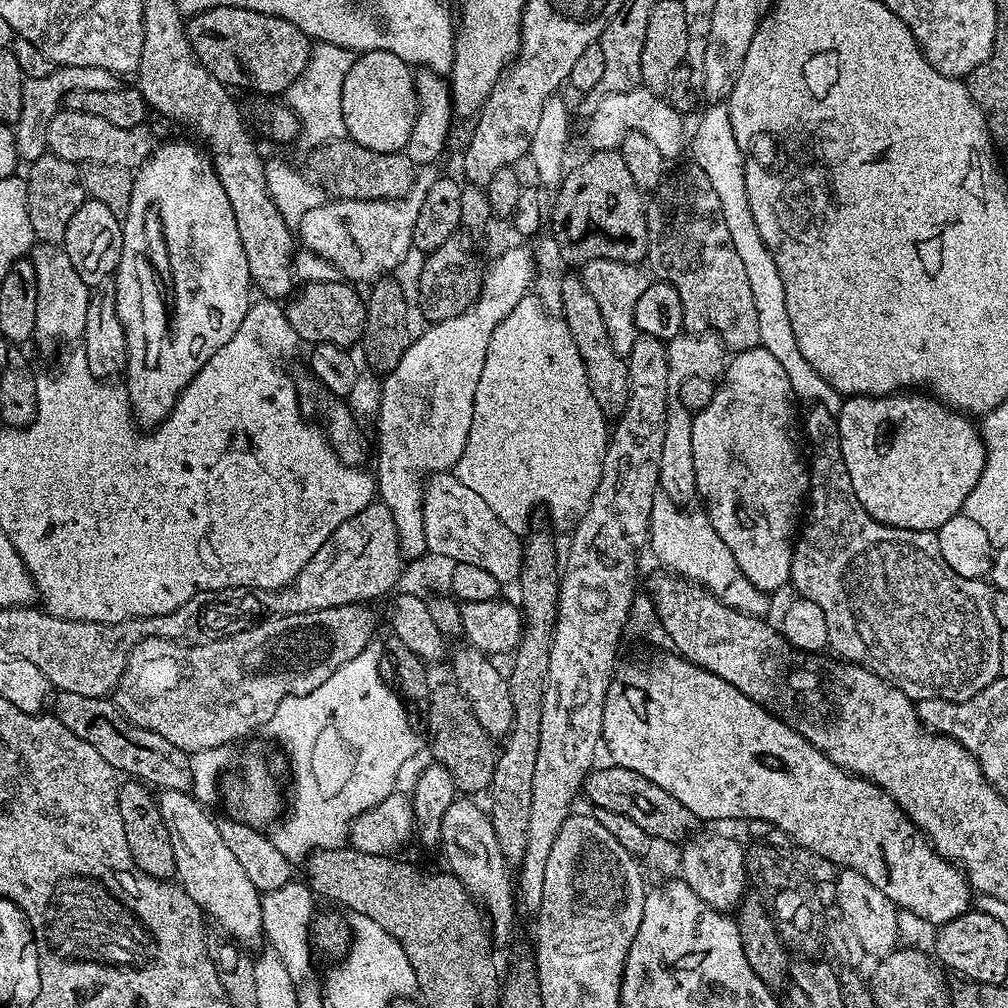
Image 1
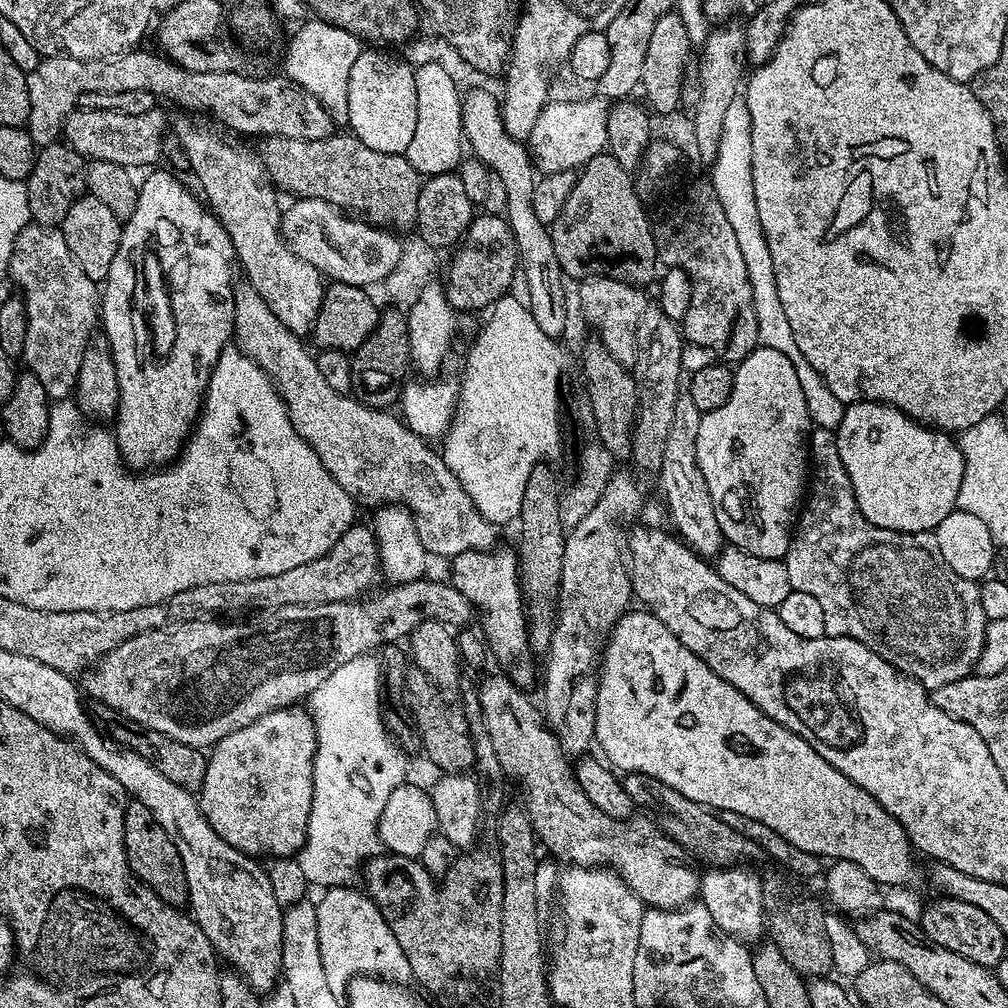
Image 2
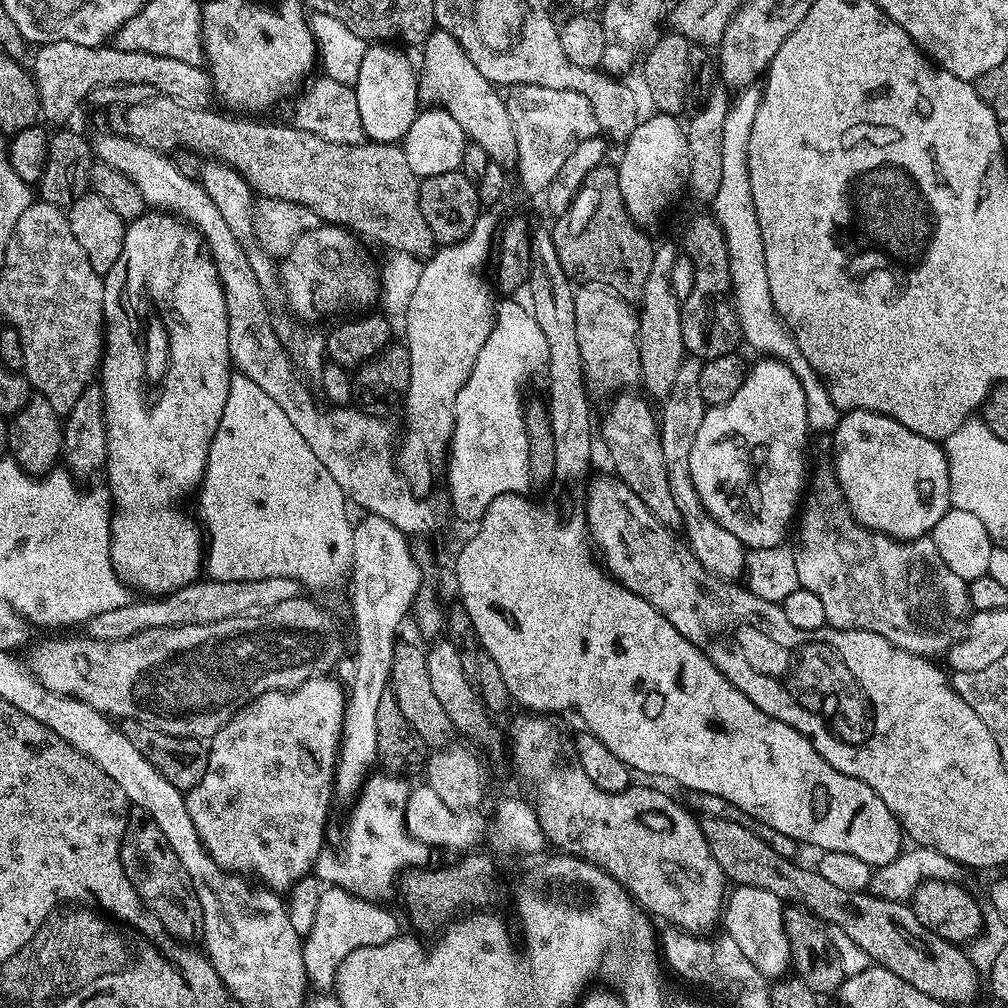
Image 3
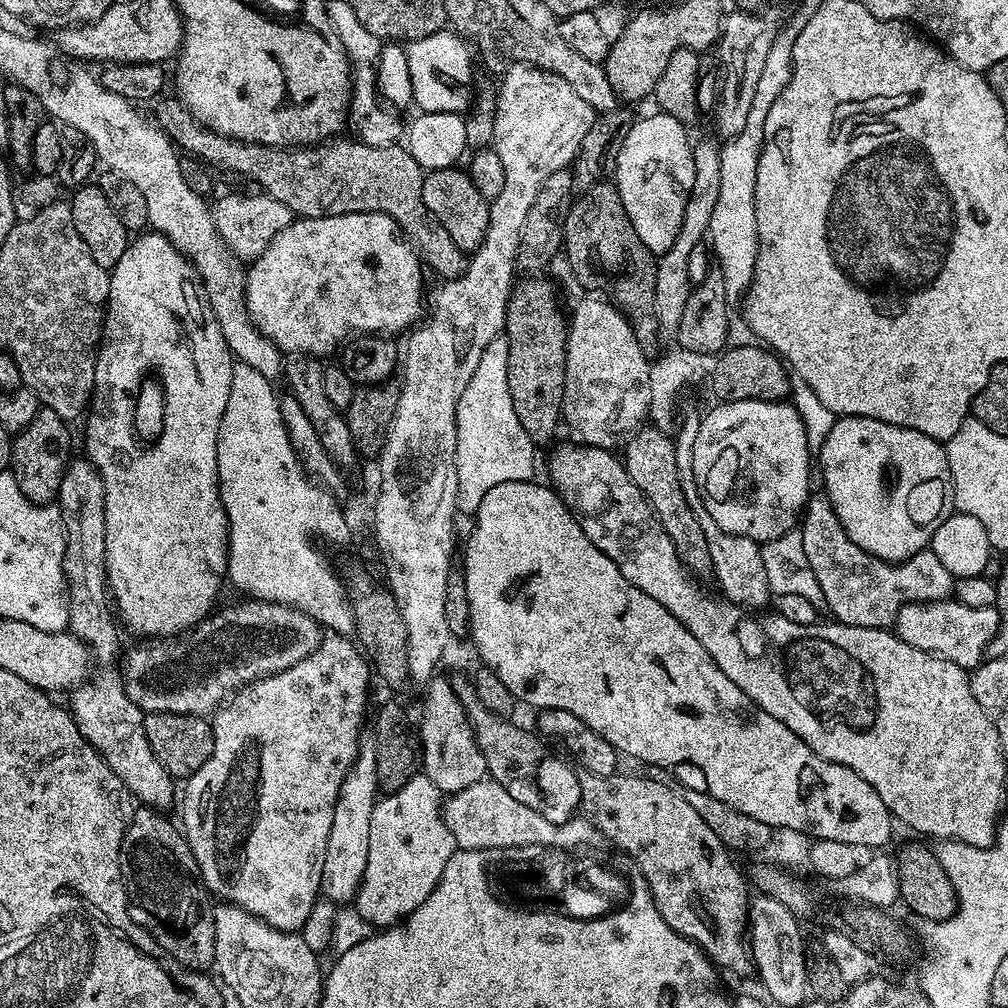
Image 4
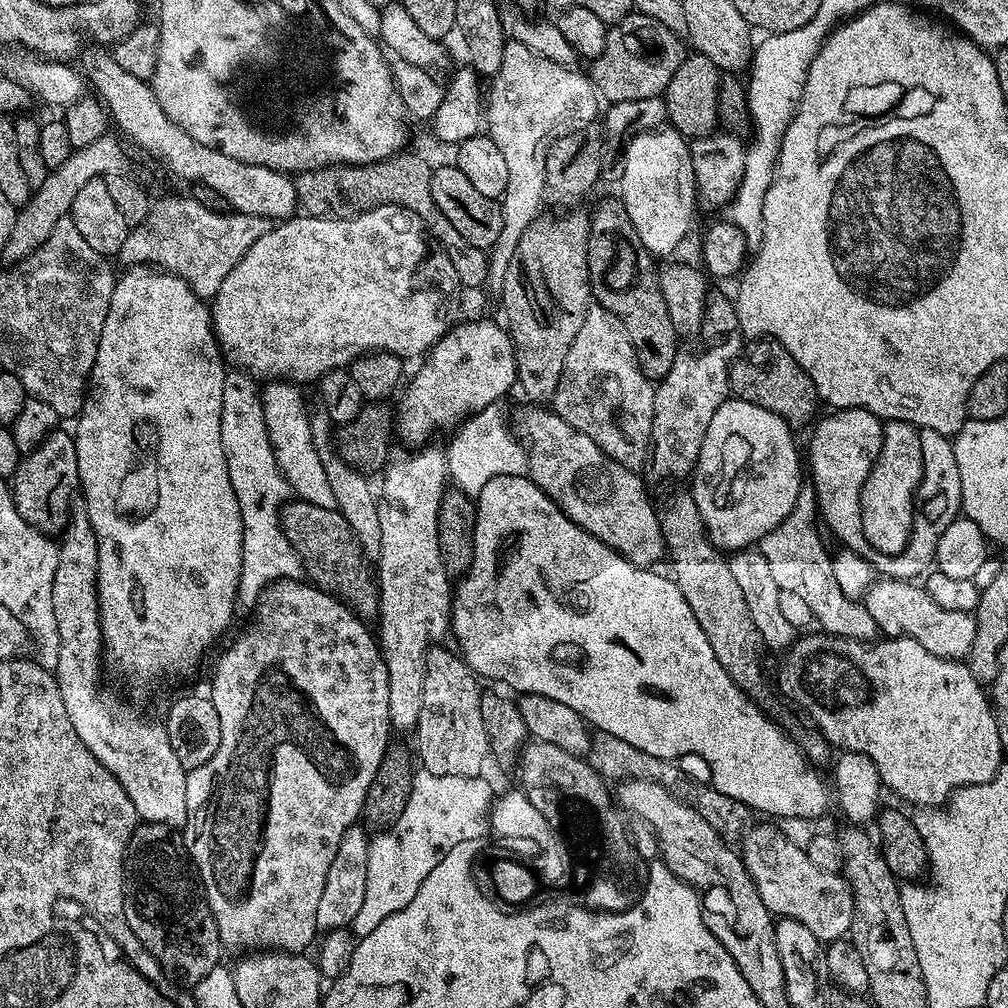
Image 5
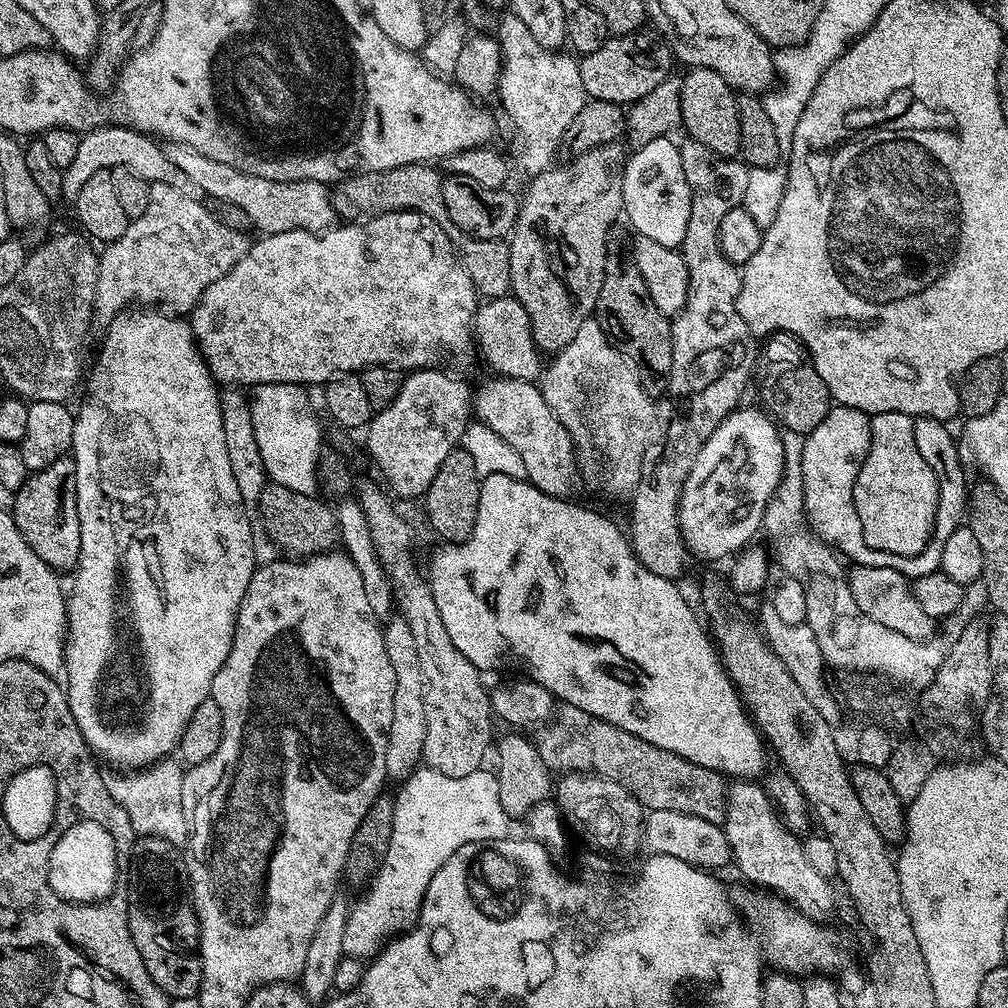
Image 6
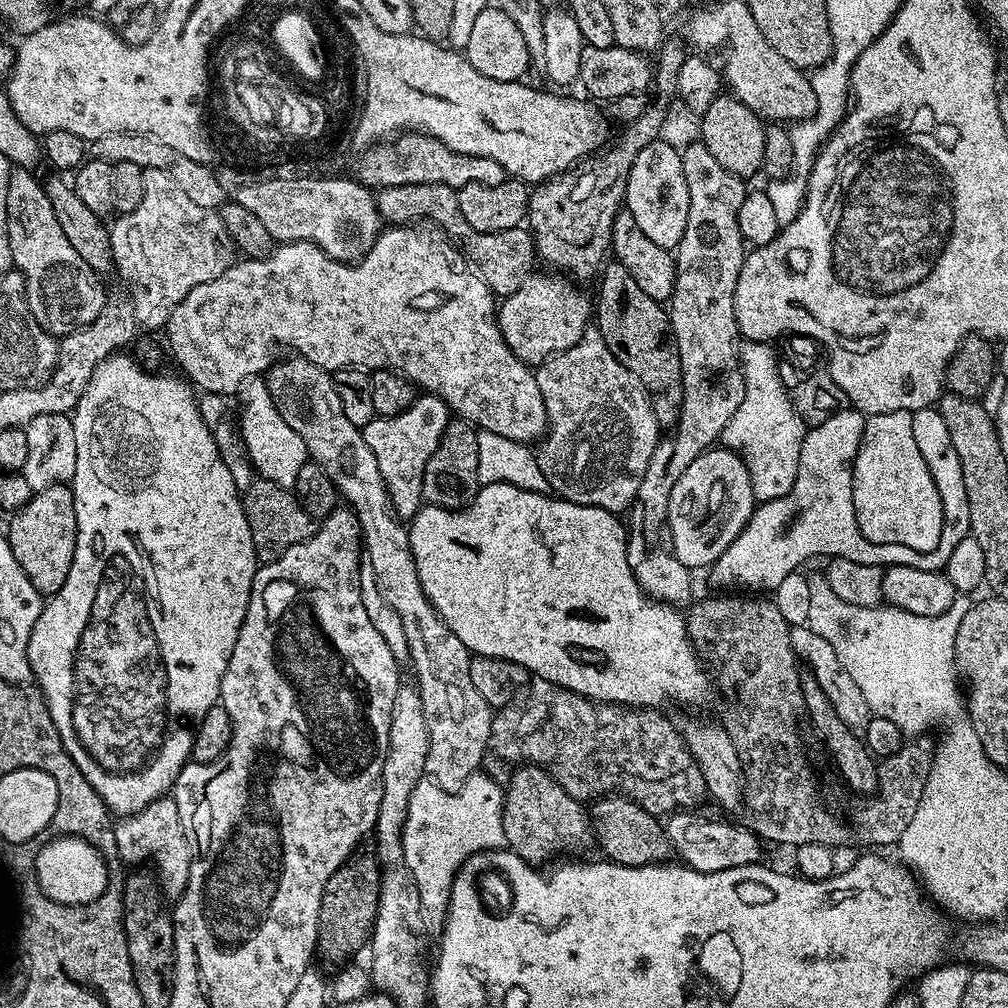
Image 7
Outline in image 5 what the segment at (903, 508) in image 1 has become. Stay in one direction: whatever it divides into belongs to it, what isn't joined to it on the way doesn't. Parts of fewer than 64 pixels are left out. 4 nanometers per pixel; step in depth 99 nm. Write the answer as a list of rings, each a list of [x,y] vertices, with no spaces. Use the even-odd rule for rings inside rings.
[[[842,408],[829,411],[827,414],[829,416],[813,430],[812,441],[808,444],[808,452],[806,448],[806,464],[807,467],[808,464],[812,467],[810,483],[816,492],[816,506],[819,519],[828,523],[829,530],[844,543],[841,545],[847,551],[857,552],[859,556],[866,558],[871,562],[877,573],[897,580],[912,580],[913,578],[923,577],[933,563],[936,555],[936,543],[938,538],[942,538],[942,530],[946,530],[946,526],[950,526],[950,522],[954,522],[962,512],[960,507],[962,502],[962,482],[958,479],[958,461],[954,458],[952,440],[947,436],[938,434],[938,430],[919,429],[924,449],[924,474],[922,481],[923,492],[925,491],[924,521],[921,519],[913,525],[912,535],[908,539],[908,544],[901,553],[891,556],[890,554],[876,552],[873,546],[868,544],[866,535],[863,533],[862,510],[860,509],[860,495],[862,494],[863,484],[866,482],[867,475],[871,472],[872,464],[878,458],[883,442],[884,425],[880,417],[875,416],[874,413],[865,408]]]

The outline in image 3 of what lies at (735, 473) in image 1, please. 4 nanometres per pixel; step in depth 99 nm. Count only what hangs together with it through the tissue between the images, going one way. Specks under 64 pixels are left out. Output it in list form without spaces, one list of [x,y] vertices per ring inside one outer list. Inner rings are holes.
[[[760,358],[757,361],[757,364],[753,368],[751,365],[747,369],[742,386],[738,386],[734,398],[730,398],[724,404],[711,405],[705,411],[702,418],[702,426],[698,430],[698,435],[694,437],[694,450],[690,450],[690,478],[694,482],[694,486],[698,490],[698,494],[702,498],[702,502],[706,506],[708,513],[719,524],[726,526],[726,530],[730,530],[730,534],[734,534],[734,538],[738,538],[738,542],[742,542],[745,549],[776,550],[779,549],[779,544],[787,536],[789,539],[790,529],[797,519],[798,509],[801,507],[802,497],[806,492],[806,477],[810,472],[810,452],[808,456],[808,436],[810,437],[810,429],[806,422],[806,394],[802,394],[802,386],[798,382],[798,378],[794,378],[794,370],[790,370],[790,366],[786,366],[780,360]]]

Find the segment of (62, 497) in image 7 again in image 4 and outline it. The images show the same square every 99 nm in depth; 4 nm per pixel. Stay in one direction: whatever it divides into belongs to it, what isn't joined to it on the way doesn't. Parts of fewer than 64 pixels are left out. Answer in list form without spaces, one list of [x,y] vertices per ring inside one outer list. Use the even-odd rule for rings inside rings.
[[[41,407],[34,422],[30,422],[26,430],[15,433],[10,471],[16,477],[22,494],[26,494],[26,498],[30,498],[36,504],[53,503],[62,486],[62,476],[66,474],[68,461],[73,455],[72,436],[68,433],[68,428],[69,421],[54,414],[54,410]]]

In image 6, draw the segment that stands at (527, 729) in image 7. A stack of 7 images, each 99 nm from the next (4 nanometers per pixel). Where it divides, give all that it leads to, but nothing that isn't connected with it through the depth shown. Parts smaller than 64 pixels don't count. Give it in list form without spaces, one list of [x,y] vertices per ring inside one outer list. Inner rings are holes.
[[[564,704],[555,719],[543,725],[541,732],[544,733],[538,738],[535,737],[534,743],[538,754],[553,773],[580,772],[601,776],[630,790],[632,797],[640,801],[645,809],[678,810],[682,814],[694,814],[698,818],[706,818],[706,822],[723,825],[724,818],[728,814],[729,785],[721,773],[709,768],[700,768],[678,754],[670,754],[670,750],[652,746],[650,742],[634,734],[628,734],[626,730],[610,722],[602,722],[602,718],[594,718],[594,714],[586,714],[586,710],[578,710],[578,706]]]

